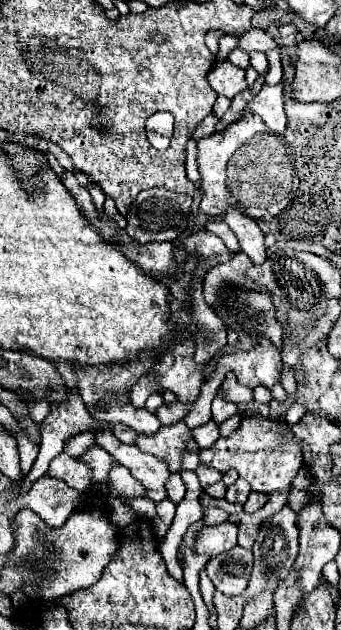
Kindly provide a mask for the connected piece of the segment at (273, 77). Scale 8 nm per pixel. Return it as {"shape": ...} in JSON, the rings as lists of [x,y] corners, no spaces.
{"shape":[[[273,49],[267,53],[267,61],[269,61],[269,73],[265,75],[265,83],[267,85],[277,85],[283,81],[283,65],[281,65],[281,57],[279,51]]]}

